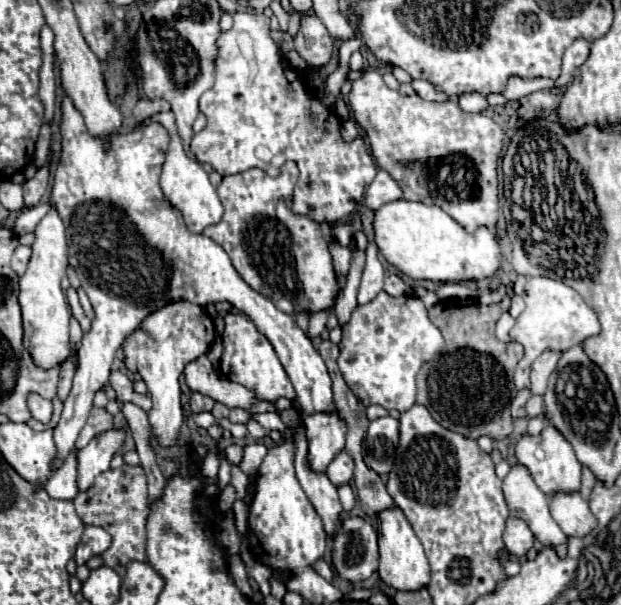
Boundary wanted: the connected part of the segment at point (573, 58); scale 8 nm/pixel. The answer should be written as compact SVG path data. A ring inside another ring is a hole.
M578 38L564 54L566 54L566 62L562 66L562 74L560 78L556 80L556 86L564 86L568 82L572 82L574 78L574 72L586 62L588 58L588 50L590 50L590 42L584 40L584 38Z

